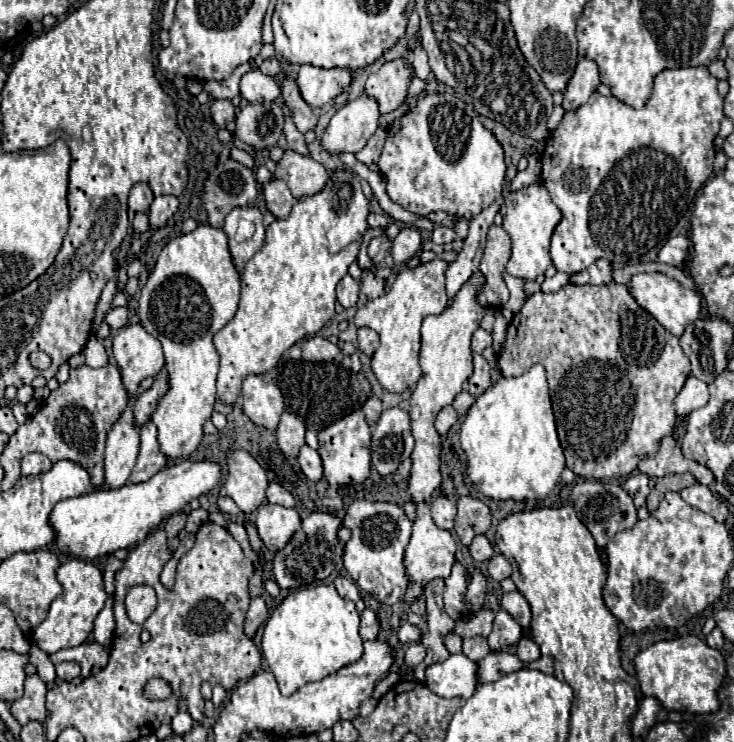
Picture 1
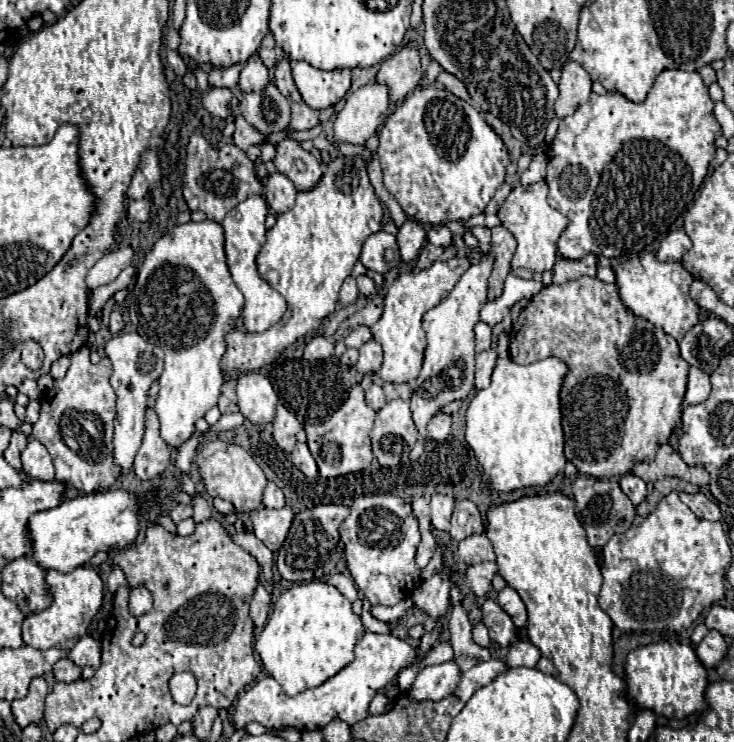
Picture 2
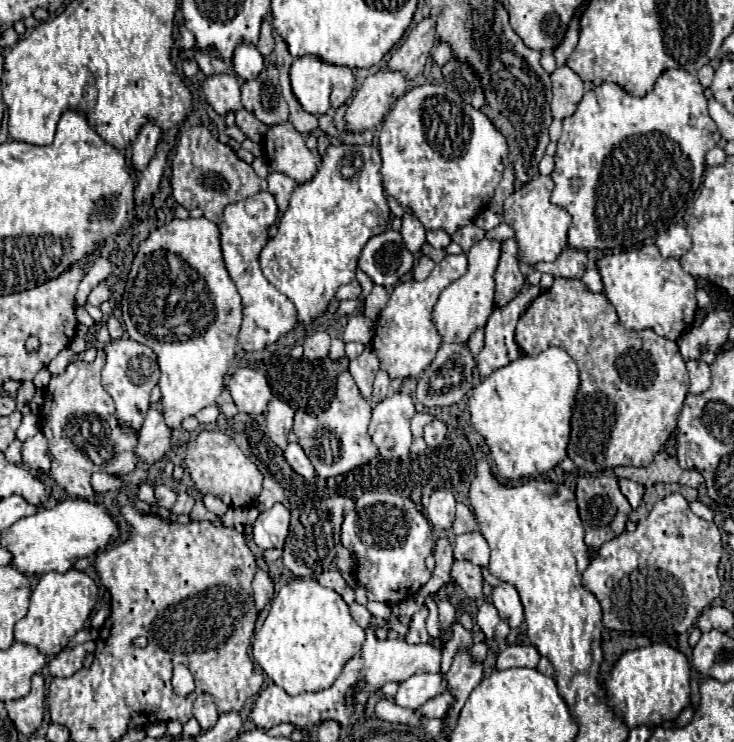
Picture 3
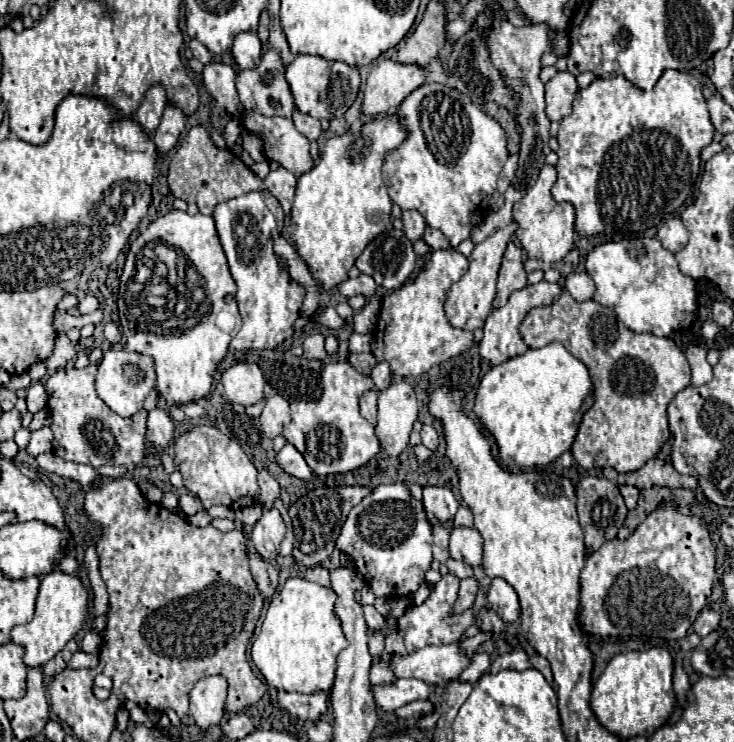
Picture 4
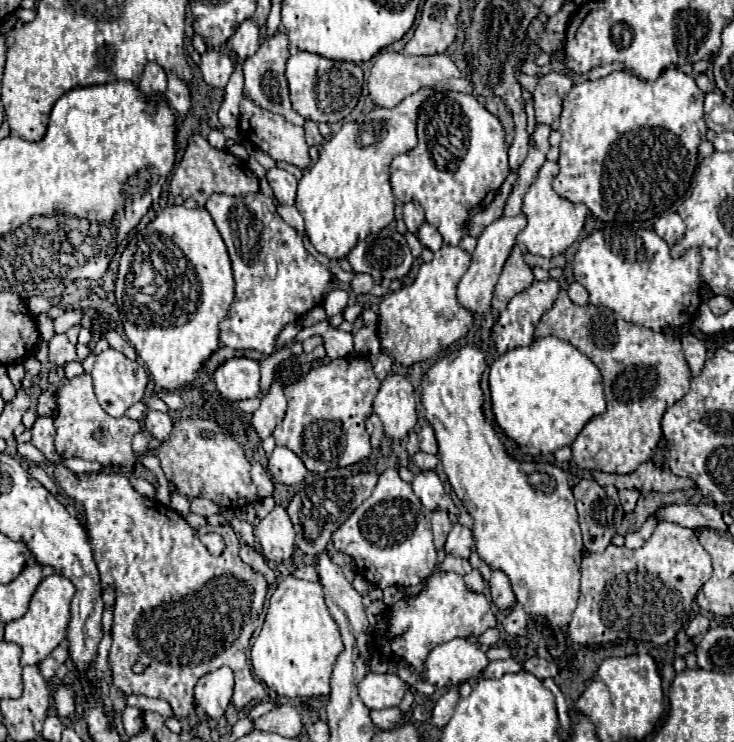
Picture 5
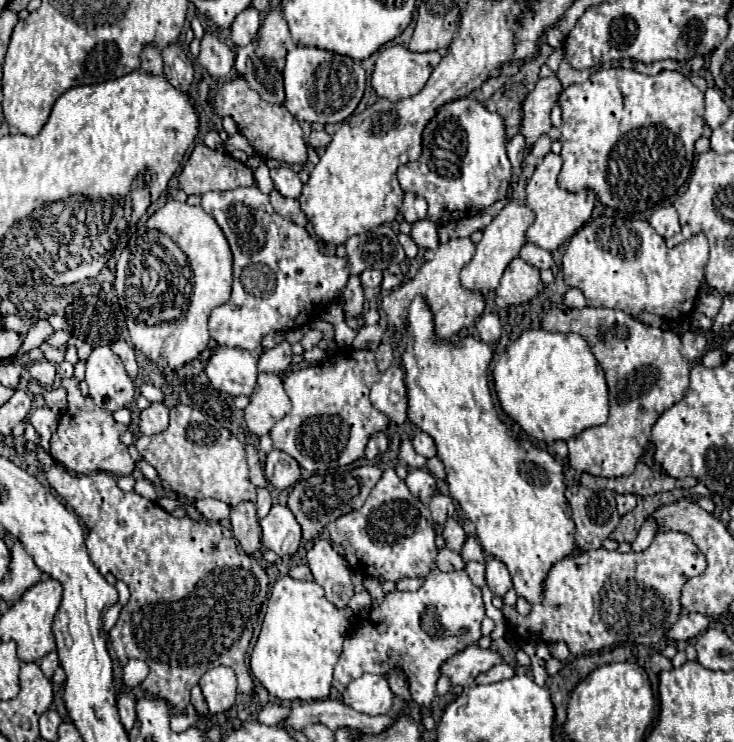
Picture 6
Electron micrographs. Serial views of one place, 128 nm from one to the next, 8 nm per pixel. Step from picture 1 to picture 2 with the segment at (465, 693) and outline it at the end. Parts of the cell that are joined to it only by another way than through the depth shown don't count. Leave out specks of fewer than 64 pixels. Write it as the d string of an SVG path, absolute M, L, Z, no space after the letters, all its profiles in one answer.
M454 660L426 666L406 694L410 694L414 700L442 700L456 690L460 676L462 672Z

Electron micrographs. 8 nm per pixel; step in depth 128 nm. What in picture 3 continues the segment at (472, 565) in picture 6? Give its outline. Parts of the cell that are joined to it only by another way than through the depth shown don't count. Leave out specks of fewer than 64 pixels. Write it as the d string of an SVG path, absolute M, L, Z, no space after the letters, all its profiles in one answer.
M440 600L438 614L440 614L440 628L442 628L442 632L446 632L446 628L452 626L456 620L456 608L448 600Z

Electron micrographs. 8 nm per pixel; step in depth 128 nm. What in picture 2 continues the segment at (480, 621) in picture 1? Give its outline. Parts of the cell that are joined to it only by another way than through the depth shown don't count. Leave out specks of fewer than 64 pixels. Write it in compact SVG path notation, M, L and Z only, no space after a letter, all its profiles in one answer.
M478 622L478 624L472 626L472 638L474 638L474 642L480 644L480 646L488 646L488 644L490 644L488 628L486 628L482 622Z

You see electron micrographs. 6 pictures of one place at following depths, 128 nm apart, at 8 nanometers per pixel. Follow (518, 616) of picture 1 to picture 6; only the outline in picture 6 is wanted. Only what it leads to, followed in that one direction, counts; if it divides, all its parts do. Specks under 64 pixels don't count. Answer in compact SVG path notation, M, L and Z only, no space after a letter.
M486 554L486 582L488 582L488 588L494 592L494 596L498 598L504 598L504 594L512 588L512 578L508 574L508 568Z

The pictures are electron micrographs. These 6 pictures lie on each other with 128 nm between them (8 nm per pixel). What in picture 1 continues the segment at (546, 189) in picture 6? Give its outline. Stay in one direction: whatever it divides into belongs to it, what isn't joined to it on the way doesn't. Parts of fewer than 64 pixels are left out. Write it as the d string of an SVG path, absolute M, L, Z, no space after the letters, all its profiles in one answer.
M534 182L524 190L518 190L516 194L510 192L504 196L504 204L500 206L500 214L504 218L504 230L512 238L512 256L506 264L506 272L510 276L518 276L522 280L536 280L536 276L544 274L548 266L552 266L550 260L550 236L560 222L562 214L554 206L554 202L548 196L548 190L542 186L542 182Z

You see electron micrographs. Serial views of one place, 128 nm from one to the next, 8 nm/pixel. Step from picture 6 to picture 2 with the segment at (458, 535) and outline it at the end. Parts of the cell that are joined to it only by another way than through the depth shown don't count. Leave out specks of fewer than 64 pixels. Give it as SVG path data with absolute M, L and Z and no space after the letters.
M472 534L472 536L464 538L458 544L458 556L466 564L480 564L480 562L496 558L494 550L492 550L492 542L488 540L486 534Z

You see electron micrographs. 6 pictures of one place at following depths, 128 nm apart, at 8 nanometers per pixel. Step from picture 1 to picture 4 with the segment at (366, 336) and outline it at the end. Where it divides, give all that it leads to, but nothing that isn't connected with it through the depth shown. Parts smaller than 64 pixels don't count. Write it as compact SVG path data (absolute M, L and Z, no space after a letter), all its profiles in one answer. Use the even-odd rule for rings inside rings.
M350 354L348 362L352 364L352 368L354 368L356 372L366 374L366 376L368 376L368 374L372 372L372 368L376 366L376 358L374 358L372 354ZM368 390L364 392L364 396L360 398L360 414L374 426L376 424L376 398L378 392L376 390Z

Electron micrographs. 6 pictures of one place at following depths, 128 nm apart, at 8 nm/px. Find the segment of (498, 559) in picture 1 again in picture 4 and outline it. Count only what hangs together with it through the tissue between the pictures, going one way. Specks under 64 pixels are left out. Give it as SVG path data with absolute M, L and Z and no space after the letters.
M448 560L448 570L450 570L450 574L454 574L454 576L458 576L460 580L462 578L470 578L470 576L474 576L472 574L472 566L468 566L468 564L464 564L464 562L458 562L458 560Z

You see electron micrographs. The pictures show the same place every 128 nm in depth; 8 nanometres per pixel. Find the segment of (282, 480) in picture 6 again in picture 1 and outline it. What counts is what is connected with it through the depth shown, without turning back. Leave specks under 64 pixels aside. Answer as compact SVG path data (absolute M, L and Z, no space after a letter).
M304 446L298 454L298 462L300 462L300 468L308 480L316 482L322 478L322 460L316 450L312 450L310 446Z

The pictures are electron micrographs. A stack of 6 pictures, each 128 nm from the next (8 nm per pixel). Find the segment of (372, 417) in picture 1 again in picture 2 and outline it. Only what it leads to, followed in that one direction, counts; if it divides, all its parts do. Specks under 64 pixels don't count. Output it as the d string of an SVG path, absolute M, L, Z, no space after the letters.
M378 384L368 386L368 390L366 390L366 402L368 402L368 406L372 410L378 412L384 406L384 390Z

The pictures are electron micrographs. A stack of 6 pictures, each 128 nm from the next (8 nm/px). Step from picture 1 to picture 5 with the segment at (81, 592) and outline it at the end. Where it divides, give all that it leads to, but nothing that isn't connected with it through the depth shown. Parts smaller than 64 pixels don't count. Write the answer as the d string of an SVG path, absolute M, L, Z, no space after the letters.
M52 574L52 576L44 578L40 582L40 586L36 588L28 612L20 620L6 624L4 640L14 642L22 648L22 658L20 658L22 666L40 664L66 638L66 626L70 622L70 600L72 600L74 592L76 592L76 588L68 578L64 578L60 574Z

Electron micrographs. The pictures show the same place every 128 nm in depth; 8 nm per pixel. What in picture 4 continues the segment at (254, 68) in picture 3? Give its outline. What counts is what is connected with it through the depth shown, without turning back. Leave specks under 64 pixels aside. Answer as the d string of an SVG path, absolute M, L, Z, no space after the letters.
M252 32L238 34L234 38L232 56L234 56L238 68L242 68L242 70L256 68L260 64L260 56L262 56L262 44L260 44L258 36Z

